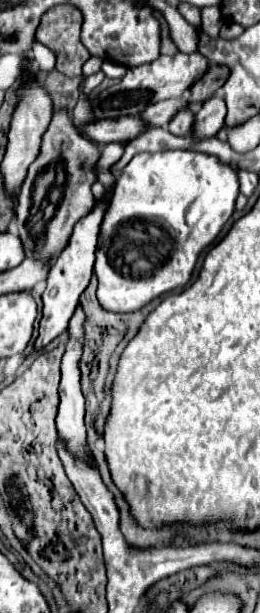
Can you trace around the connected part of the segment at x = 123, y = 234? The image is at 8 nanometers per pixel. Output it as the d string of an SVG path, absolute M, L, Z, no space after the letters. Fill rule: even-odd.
M182 149L134 155L116 181L108 213L100 225L100 241L94 265L100 305L114 313L132 313L162 293L184 287L192 277L202 249L216 239L224 223L232 217L238 193L240 181L236 169L230 169L230 165L216 159L216 155Z

